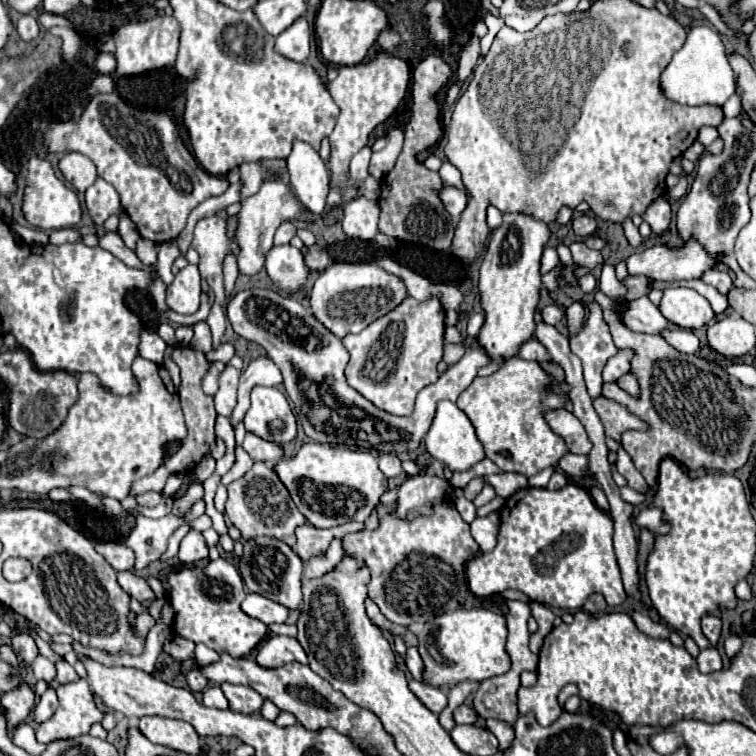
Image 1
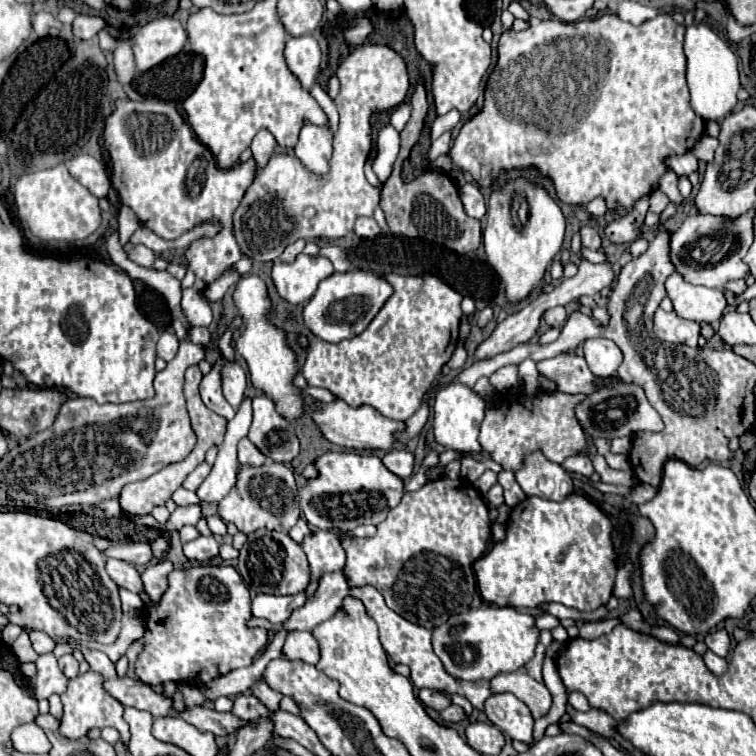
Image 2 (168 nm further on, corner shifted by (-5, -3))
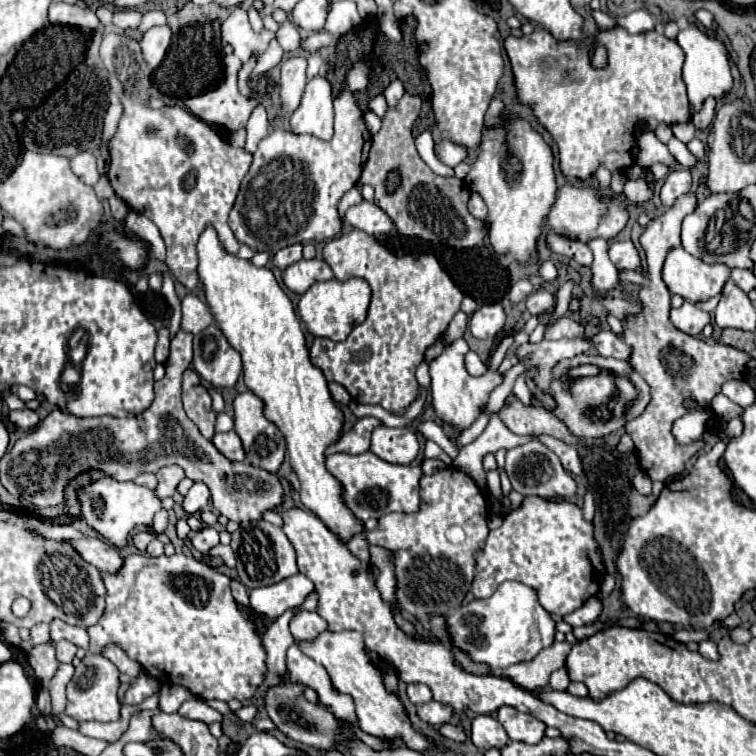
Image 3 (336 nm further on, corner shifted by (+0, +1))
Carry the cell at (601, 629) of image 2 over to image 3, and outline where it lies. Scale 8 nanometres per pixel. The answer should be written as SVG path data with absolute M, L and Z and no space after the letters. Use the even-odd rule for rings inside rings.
M554 641L550 647L540 651L536 659L530 659L528 663L516 663L502 671L502 677L512 679L522 689L534 691L538 687L548 685L548 677L552 671L556 671L565 665L566 657L572 649L572 643L568 641Z

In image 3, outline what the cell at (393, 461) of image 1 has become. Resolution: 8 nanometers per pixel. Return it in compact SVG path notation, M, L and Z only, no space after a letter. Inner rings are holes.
M382 425L372 433L370 451L388 463L410 465L418 455L418 441L408 427L392 429Z

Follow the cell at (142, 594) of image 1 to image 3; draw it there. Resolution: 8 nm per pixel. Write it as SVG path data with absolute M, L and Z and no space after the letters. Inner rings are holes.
M86 537L86 539L76 539L72 541L72 545L76 547L76 551L80 551L80 555L94 567L98 567L104 575L116 575L122 565L124 565L124 559L120 557L120 553L100 541L100 539L92 539L92 537Z

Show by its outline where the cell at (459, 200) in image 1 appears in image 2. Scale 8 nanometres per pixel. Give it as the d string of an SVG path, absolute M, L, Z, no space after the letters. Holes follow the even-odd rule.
M465 183L461 187L461 201L463 201L463 207L465 207L465 213L469 217L475 217L475 219L483 219L483 215L487 213L487 205L483 203L483 195L479 191L477 185L473 183Z

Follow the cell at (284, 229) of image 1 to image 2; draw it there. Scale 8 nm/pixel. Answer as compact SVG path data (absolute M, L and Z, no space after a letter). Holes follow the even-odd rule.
M299 239L299 241L295 241L293 245L289 245L285 251L283 251L283 255L279 257L283 263L291 263L301 251L303 251L303 247L305 247L305 241L303 239Z

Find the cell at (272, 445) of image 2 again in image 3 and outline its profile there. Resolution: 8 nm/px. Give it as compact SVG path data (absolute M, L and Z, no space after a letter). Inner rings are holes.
M246 391L234 399L234 429L242 439L242 445L250 463L264 467L270 473L276 473L286 455L286 439L280 433L280 429L264 417L264 401L256 393Z

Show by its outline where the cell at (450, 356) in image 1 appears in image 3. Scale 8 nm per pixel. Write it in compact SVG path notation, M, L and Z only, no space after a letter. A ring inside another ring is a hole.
M468 351L466 357L464 357L464 365L466 365L466 371L470 375L482 375L486 371L486 365L480 361L480 357L474 353L474 351Z

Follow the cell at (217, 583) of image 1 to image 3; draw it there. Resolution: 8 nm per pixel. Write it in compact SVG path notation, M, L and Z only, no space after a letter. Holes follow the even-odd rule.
M138 553L126 557L124 567L116 575L104 575L104 585L108 589L106 611L98 625L88 627L92 653L100 653L108 643L118 643L150 677L160 683L184 685L202 699L246 701L258 691L266 669L266 651L260 643L256 623L248 619L234 601L228 575L186 555L148 557Z

